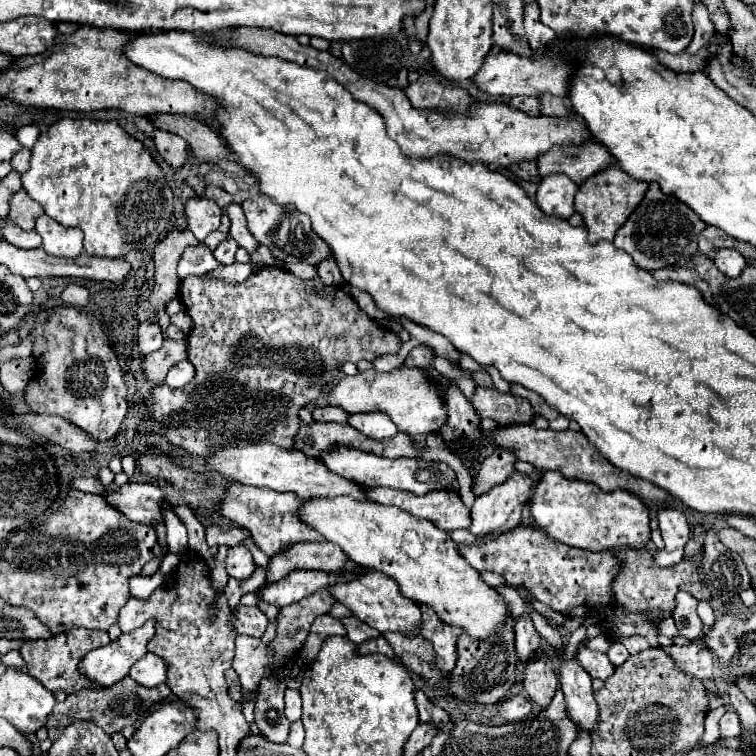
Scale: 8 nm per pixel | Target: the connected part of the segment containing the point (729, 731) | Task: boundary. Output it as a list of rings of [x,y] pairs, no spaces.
[[[727,711],[723,717],[721,717],[721,735],[723,737],[739,737],[741,735],[741,721],[737,717],[735,711]]]

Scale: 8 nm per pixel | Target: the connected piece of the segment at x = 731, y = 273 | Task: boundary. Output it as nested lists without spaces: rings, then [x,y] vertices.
[[[723,249],[715,253],[713,261],[719,267],[719,271],[725,273],[727,277],[739,277],[743,273],[743,267],[747,265],[743,255],[739,255],[735,249]]]

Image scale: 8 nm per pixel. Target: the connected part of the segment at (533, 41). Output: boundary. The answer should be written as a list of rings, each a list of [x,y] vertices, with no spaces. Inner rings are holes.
[[[527,3],[525,5],[525,35],[529,39],[529,45],[535,55],[541,55],[545,47],[549,47],[555,39],[555,31],[551,31],[547,25],[539,21],[539,5]]]

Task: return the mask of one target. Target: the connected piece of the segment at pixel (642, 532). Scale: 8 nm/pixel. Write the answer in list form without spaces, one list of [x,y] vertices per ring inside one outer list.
[[[545,471],[537,481],[535,491],[529,499],[531,517],[541,527],[541,531],[559,543],[587,549],[587,551],[605,551],[615,547],[633,547],[641,549],[651,539],[649,527],[649,509],[645,503],[619,489],[619,491],[599,491],[593,483],[571,481],[559,475],[559,471]]]

